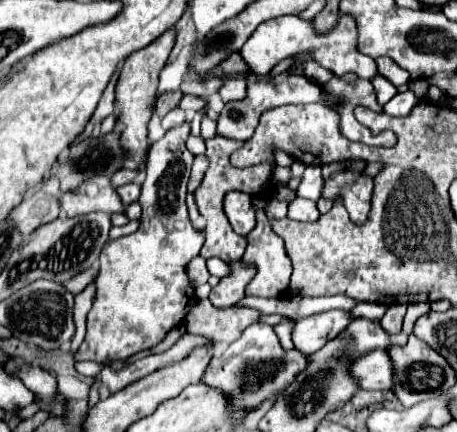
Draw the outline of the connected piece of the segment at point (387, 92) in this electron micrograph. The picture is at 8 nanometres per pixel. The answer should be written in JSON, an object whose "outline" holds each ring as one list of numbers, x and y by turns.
{"outline":[[375,75,373,79,371,79,371,83,373,83,373,89,375,89,375,95,377,95,377,101,381,103,381,105,385,105,389,99,393,99,393,95,397,93,397,89,383,77,383,75]]}

